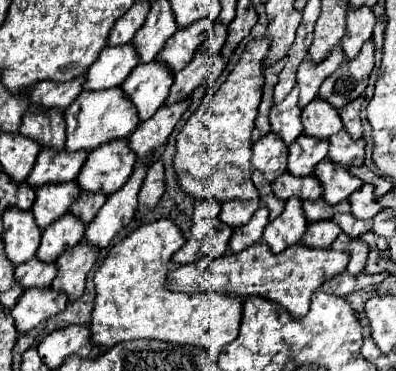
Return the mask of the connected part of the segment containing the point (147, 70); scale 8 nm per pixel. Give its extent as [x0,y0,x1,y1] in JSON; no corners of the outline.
[121,61,173,121]

